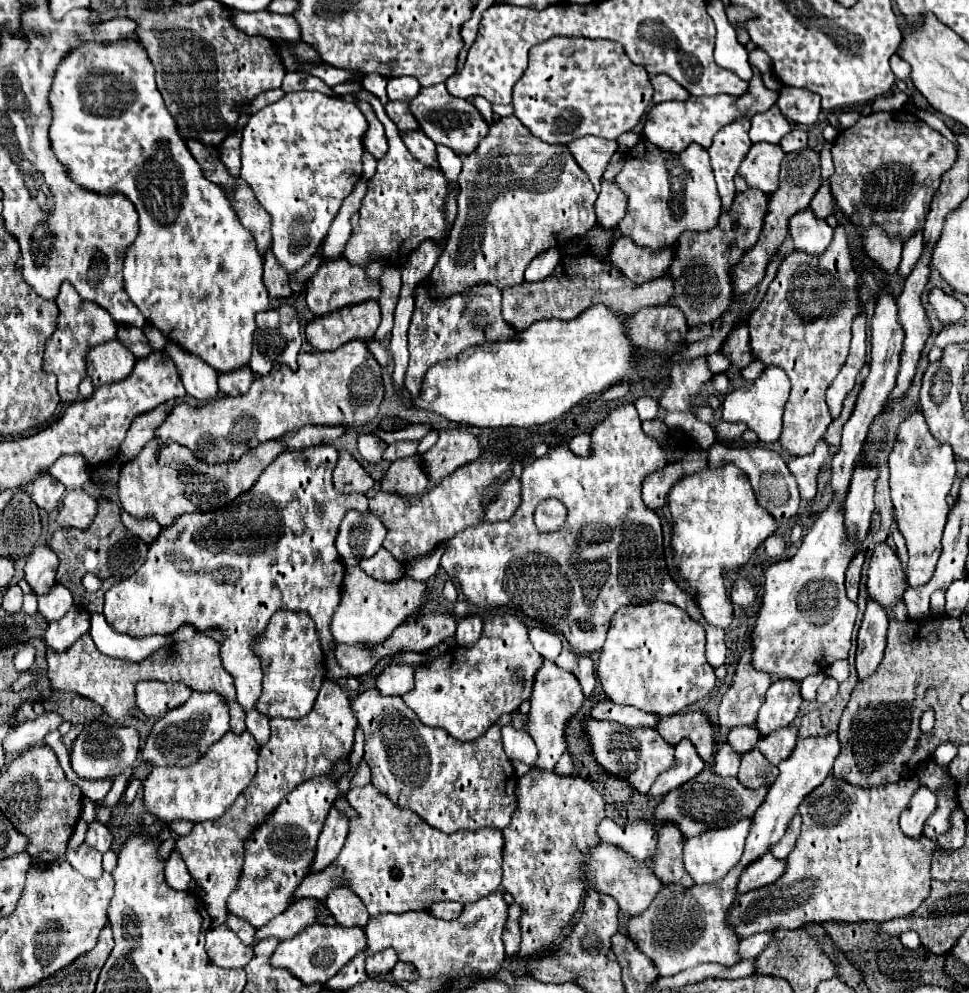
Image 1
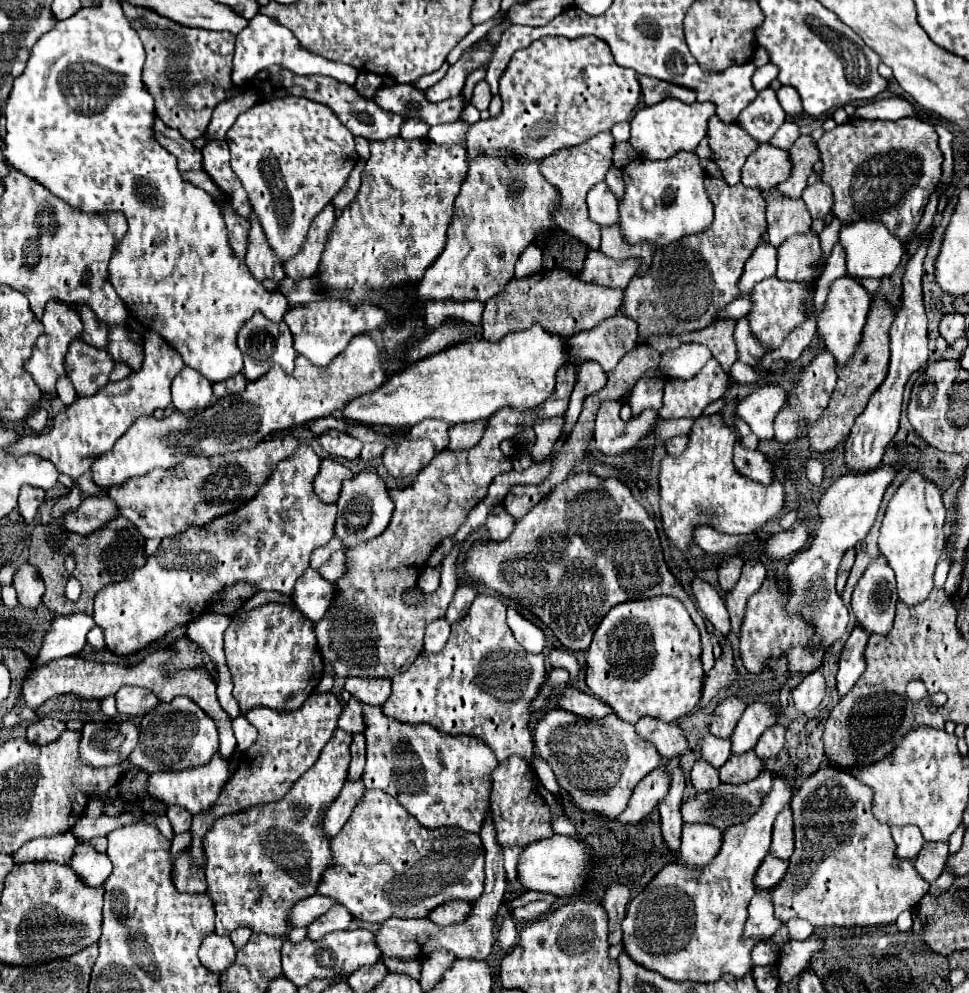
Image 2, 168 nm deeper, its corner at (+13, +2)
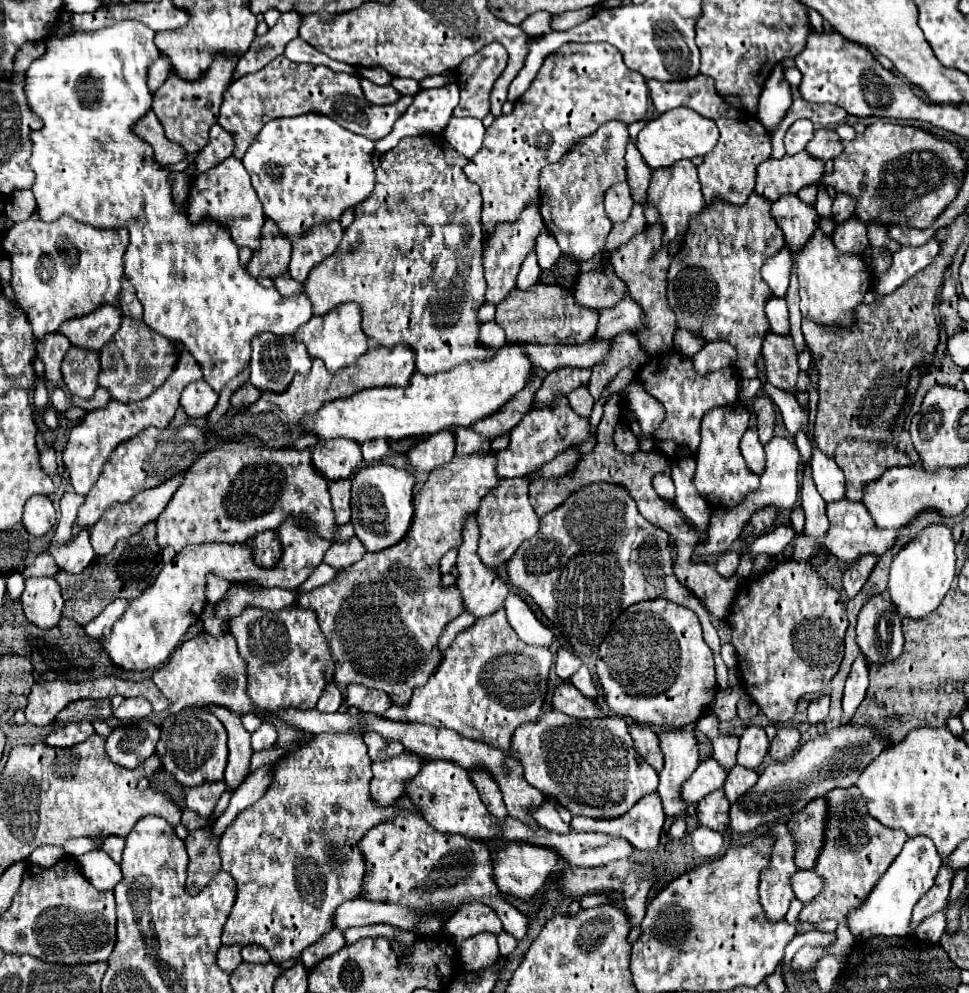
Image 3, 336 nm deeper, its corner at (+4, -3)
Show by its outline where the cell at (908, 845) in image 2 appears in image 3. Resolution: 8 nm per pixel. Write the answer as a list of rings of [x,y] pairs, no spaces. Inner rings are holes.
[[[925,835],[909,837],[901,853],[897,855],[897,859],[877,881],[875,889],[869,893],[865,903],[859,909],[849,911],[849,931],[857,939],[863,939],[863,937],[869,939],[873,935],[885,935],[885,937],[909,935],[911,911],[917,899],[933,885],[939,867],[941,867],[941,857],[933,847],[933,841]]]

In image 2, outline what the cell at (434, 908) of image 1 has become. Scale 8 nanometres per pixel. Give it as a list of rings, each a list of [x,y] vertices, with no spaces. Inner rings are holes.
[[[452,900],[452,902],[444,902],[436,910],[432,910],[432,914],[428,918],[432,922],[436,922],[438,926],[450,926],[450,924],[464,922],[464,918],[468,918],[470,910],[472,910],[472,904],[470,902]]]

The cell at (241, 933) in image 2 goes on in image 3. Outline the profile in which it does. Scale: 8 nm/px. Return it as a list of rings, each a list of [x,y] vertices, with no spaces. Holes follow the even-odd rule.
[[[251,943],[251,945],[243,947],[243,961],[249,961],[249,963],[267,963],[269,961],[269,953],[265,951],[265,947]]]

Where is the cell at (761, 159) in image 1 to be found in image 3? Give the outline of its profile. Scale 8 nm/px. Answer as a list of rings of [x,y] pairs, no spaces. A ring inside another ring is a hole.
[[[801,151],[797,155],[783,155],[781,159],[769,157],[757,167],[755,191],[775,201],[781,195],[797,193],[805,185],[819,183],[823,177],[823,163]]]

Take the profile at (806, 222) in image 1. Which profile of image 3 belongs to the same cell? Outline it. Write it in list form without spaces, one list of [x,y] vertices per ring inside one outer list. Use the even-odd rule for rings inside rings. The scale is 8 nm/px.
[[[783,195],[773,203],[773,219],[785,235],[785,247],[797,253],[819,227],[819,215],[813,205],[807,205],[799,195]]]

